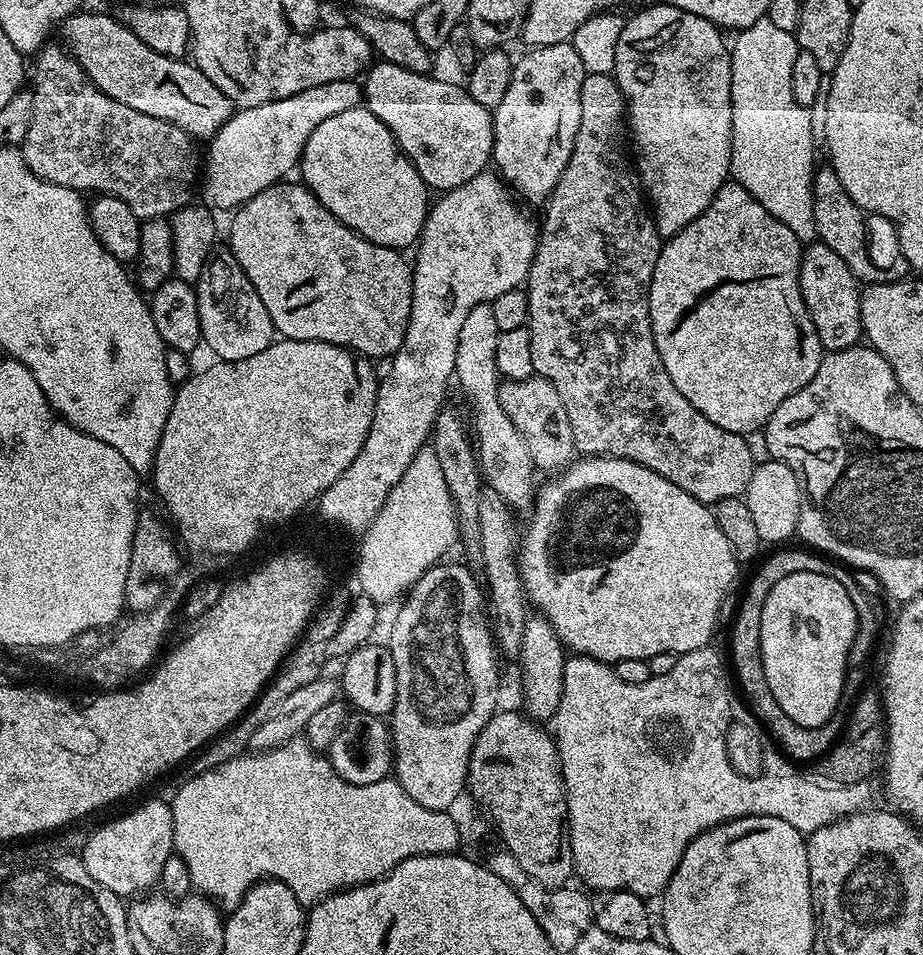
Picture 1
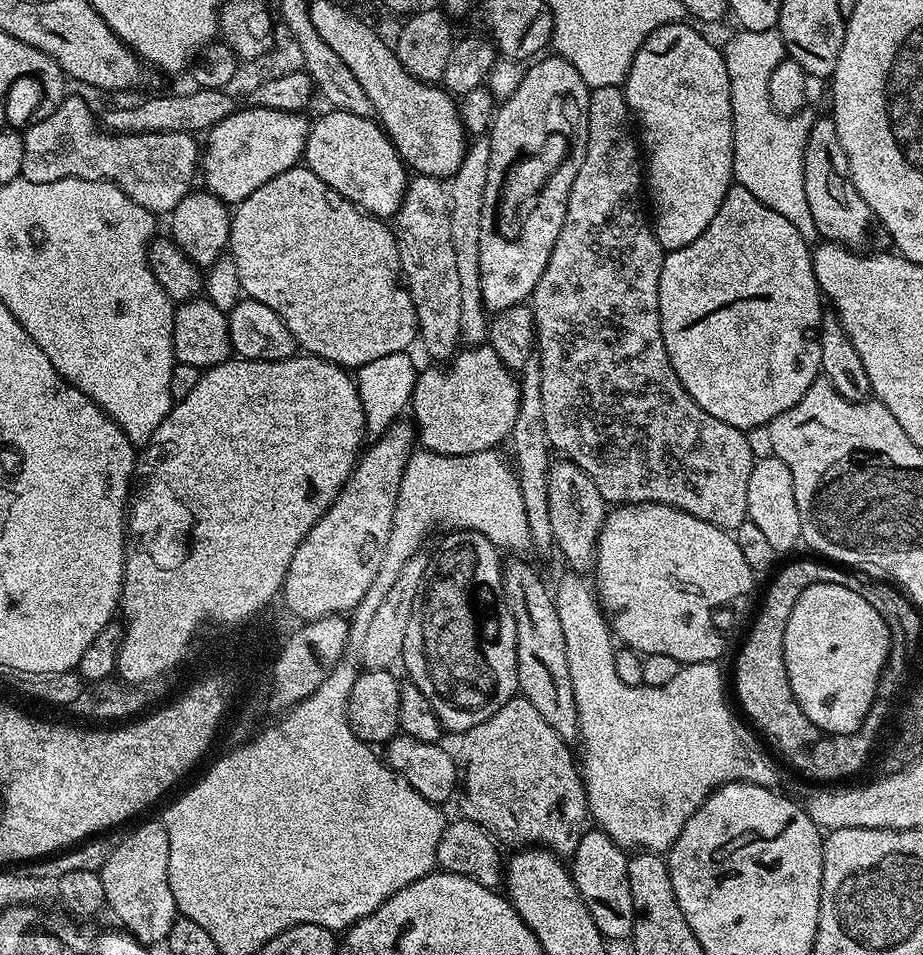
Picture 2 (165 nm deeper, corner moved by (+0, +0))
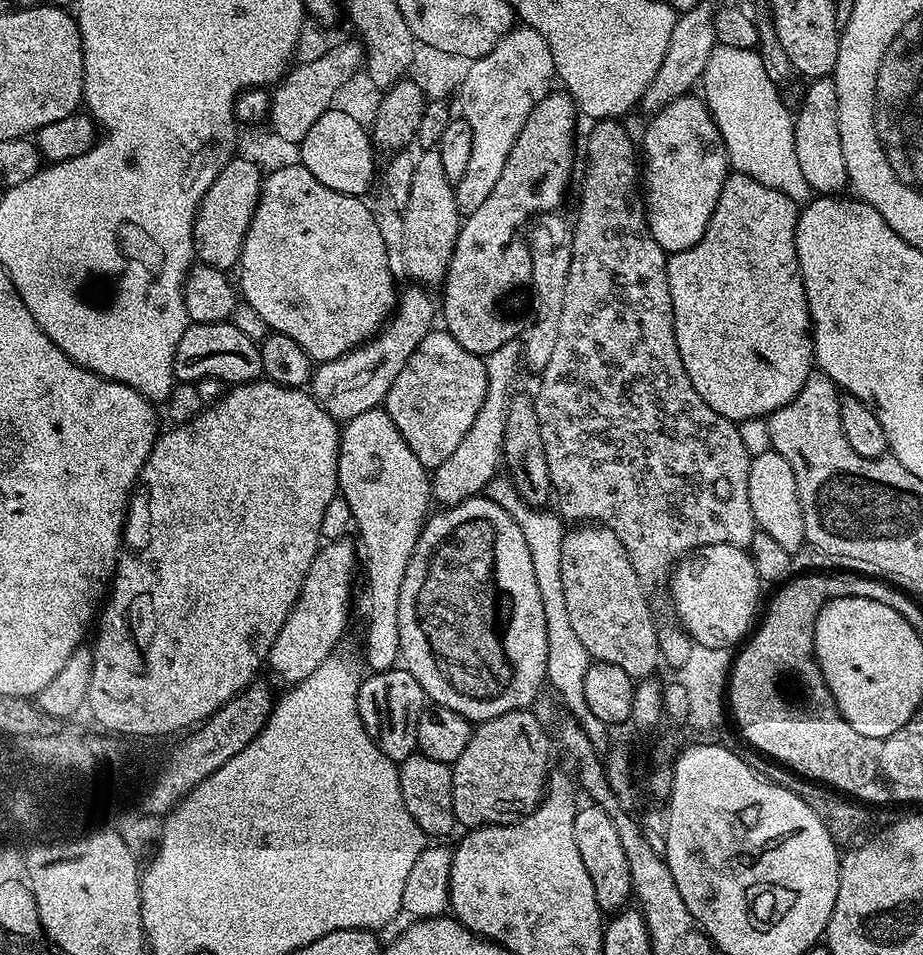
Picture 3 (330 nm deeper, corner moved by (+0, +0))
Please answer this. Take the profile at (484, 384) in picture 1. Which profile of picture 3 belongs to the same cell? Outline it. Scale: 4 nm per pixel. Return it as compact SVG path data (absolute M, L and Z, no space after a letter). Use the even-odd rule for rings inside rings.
M527 26L513 27L512 31L506 34L506 38L502 38L502 42L498 42L498 46L490 50L490 54L473 60L469 73L458 89L459 115L466 122L470 122L470 131L474 133L474 143L470 149L470 162L466 166L466 174L462 174L462 178L454 184L456 205L460 213L467 214L478 210L478 206L486 202L486 197L490 195L490 190L494 190L494 185L502 174L502 166L506 164L506 158L518 134L522 132L522 126L526 126L526 118L530 118L539 100L548 95L553 87L555 76L554 58L550 54L550 46L546 46L546 38L542 38L542 34Z

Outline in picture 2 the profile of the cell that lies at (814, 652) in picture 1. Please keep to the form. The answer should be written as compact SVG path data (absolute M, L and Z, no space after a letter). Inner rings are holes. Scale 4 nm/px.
M820 584L808 588L804 596L800 596L800 601L796 603L796 612L792 612L792 617L786 622L786 632L782 638L782 650L784 651L784 676L792 679L792 688L796 688L796 699L800 705L804 704L804 712L816 720L816 724L824 728L832 728L832 732L848 732L848 728L856 728L860 725L860 716L864 716L864 711L868 709L868 700L872 700L872 687L876 681L876 672L880 672L880 663L884 660L884 648L888 648L888 636L884 636L884 621L872 608L868 608L865 600L860 600L860 596L852 596L852 592L844 592L844 588L835 588L834 585Z

